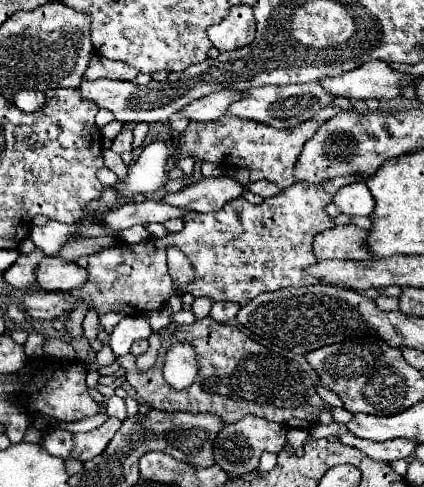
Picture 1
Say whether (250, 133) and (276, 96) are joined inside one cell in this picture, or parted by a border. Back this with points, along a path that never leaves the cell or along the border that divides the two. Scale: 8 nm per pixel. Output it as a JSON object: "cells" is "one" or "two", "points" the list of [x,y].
{"cells":"two","points":[[226,116],[242,117],[255,121],[256,124],[269,125],[269,127],[275,129],[292,129],[308,120]]}

